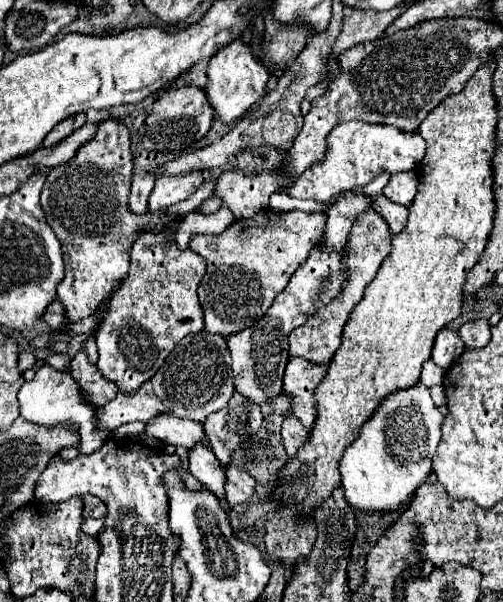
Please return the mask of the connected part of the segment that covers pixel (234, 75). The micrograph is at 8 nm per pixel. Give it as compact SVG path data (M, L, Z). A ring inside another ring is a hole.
M235 39L235 43L229 43L227 47L219 49L211 59L207 67L209 83L205 87L207 99L211 107L215 109L217 119L223 123L233 123L241 119L241 115L257 103L267 93L267 81L269 81L269 69L255 57L251 47L243 39Z

